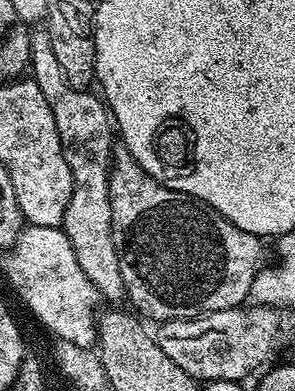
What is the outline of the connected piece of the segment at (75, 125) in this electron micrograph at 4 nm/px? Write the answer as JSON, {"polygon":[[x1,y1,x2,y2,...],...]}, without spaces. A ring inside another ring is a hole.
{"polygon":[[36,27,31,34,30,79,41,86,49,110,53,110,53,122,57,122,57,134,61,138,61,150,69,170,73,174,73,194,65,210,62,230,81,262,81,270,99,291,100,297,107,300,123,300,123,279,117,250,113,246,111,223,113,210,109,206,109,178,113,159,113,117,104,101,94,91,75,88,65,78,57,58,53,55,53,42,49,42,46,27]]}

